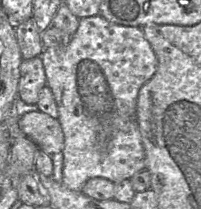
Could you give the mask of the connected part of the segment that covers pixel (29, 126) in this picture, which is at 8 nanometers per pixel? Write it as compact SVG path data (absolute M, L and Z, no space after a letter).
M39 110L23 114L17 121L21 134L30 138L40 150L52 156L64 148L64 134L58 119Z

